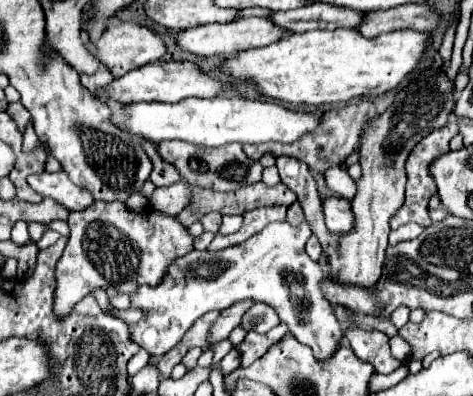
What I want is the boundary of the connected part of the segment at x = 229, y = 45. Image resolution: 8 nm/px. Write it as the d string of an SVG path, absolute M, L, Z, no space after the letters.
M242 18L242 20L234 20L234 22L226 22L226 24L204 24L198 28L188 28L182 30L176 36L176 46L182 48L184 52L196 54L196 56L214 56L214 54L236 54L248 48L260 48L260 46L268 46L276 40L280 40L284 34L282 28L274 26L268 18Z

